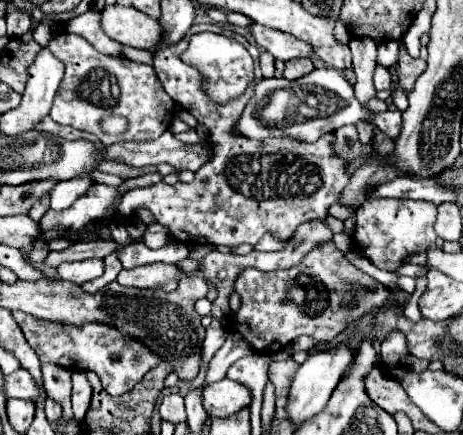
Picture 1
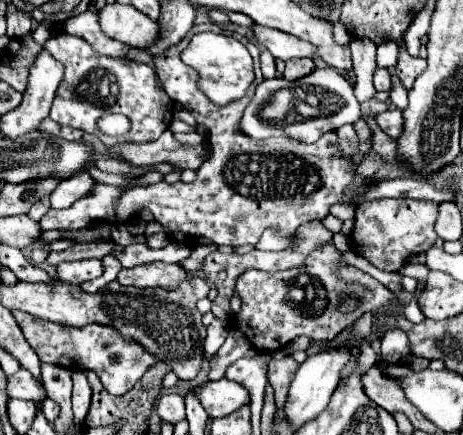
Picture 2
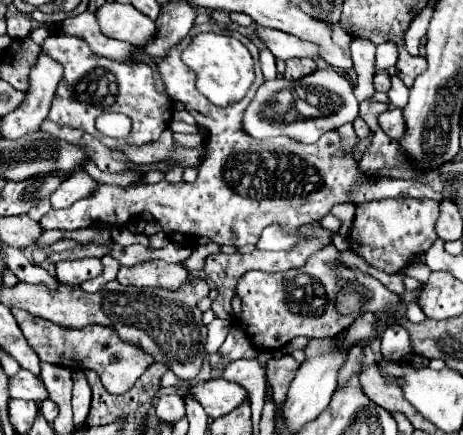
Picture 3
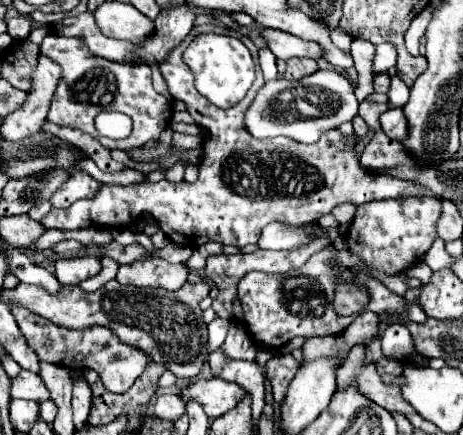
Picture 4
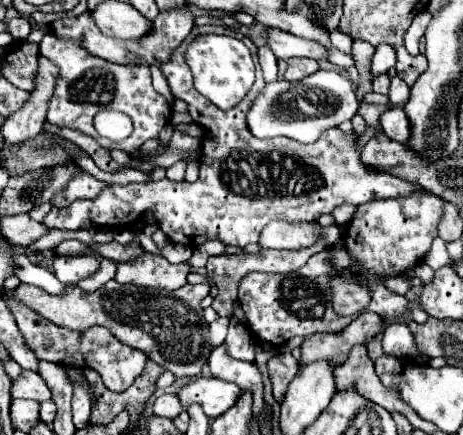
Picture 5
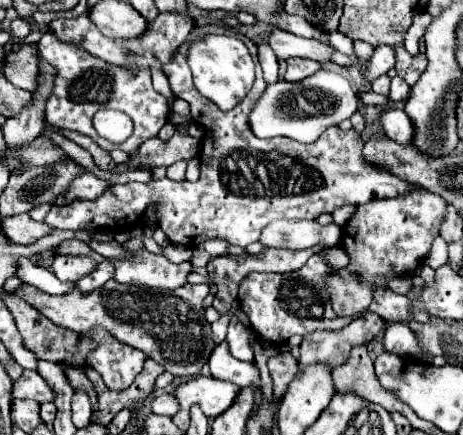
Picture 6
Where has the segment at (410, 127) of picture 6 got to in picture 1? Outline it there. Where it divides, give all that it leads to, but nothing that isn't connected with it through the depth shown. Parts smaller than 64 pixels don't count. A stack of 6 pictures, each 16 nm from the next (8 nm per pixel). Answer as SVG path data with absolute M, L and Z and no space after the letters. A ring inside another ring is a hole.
M386 110L380 114L374 114L372 120L376 122L376 126L390 138L400 136L400 128L402 128L402 112L400 110Z

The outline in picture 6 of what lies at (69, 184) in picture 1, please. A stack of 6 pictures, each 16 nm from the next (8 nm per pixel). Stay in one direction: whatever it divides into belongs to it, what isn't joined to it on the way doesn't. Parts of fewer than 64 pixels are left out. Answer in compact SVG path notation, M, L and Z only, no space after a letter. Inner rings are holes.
M84 174L84 176L78 176L72 182L72 188L68 190L68 194L64 198L56 200L56 204L68 204L68 200L72 200L72 198L96 200L106 188L110 188L108 180L102 180L102 178L94 176L94 174Z

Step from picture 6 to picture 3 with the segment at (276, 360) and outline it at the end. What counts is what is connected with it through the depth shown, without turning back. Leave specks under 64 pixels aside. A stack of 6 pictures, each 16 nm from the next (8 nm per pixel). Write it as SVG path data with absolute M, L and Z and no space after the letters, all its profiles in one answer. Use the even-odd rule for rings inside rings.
M284 354L282 358L268 360L266 376L268 376L268 382L270 382L272 392L274 392L274 402L278 406L282 406L286 392L288 392L288 384L292 382L292 376L296 374L298 366L300 364L292 358L292 354Z

